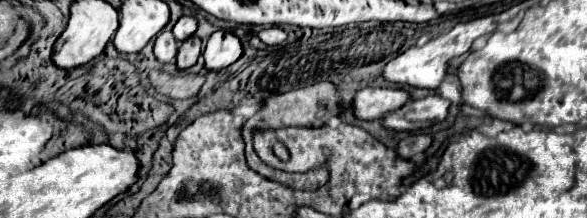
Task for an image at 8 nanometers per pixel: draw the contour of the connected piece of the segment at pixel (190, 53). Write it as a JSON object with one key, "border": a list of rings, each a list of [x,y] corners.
{"border":[[[197,35],[189,37],[189,41],[185,41],[181,47],[179,47],[179,53],[177,53],[177,67],[179,69],[189,69],[197,63],[201,55],[201,39]]]}

